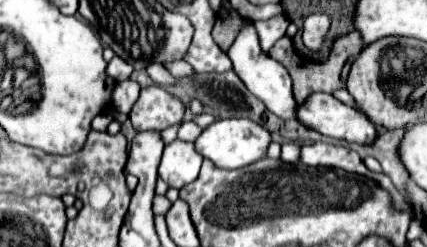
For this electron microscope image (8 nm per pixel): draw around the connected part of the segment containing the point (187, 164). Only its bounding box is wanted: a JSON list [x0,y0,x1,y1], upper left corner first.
[158,139,202,189]

